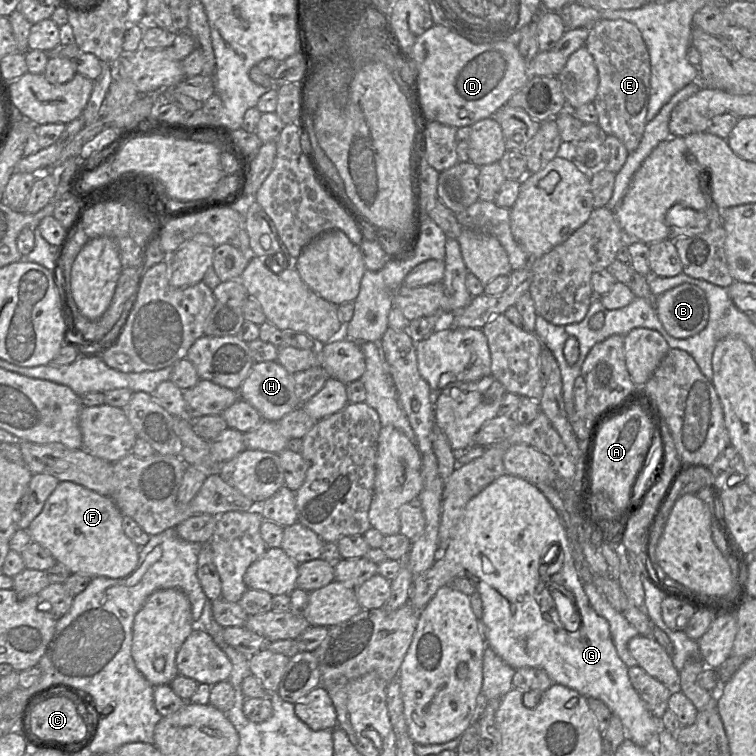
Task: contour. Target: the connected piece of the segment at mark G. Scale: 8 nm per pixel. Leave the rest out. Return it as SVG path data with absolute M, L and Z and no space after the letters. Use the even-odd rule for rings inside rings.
M505 473L473 497L457 523L455 536L446 549L440 552L440 559L423 574L414 577L409 603L421 612L439 588L449 585L456 577L471 579L480 593L483 602L481 622L487 645L505 663L515 670L522 667L543 669L553 683L576 690L586 698L593 697L603 701L612 714L620 718L626 738L638 746L656 750L659 734L665 729L662 720L651 714L632 686L628 675L629 667L616 652L607 620L594 611L584 592L575 570L566 530L555 509L533 483ZM550 543L559 543L561 553L556 557L554 565L540 564L542 550ZM549 584L562 585L574 596L580 612L580 626L576 631L568 631L563 627L549 592Z

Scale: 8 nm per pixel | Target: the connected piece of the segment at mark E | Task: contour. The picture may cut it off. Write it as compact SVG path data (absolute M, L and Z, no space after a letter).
M601 19L590 26L584 45L594 59L598 71L599 84L593 104L598 114L598 125L603 136L613 135L626 147L628 153L639 146L646 122L650 99L650 57L647 46L637 26L623 19Z

